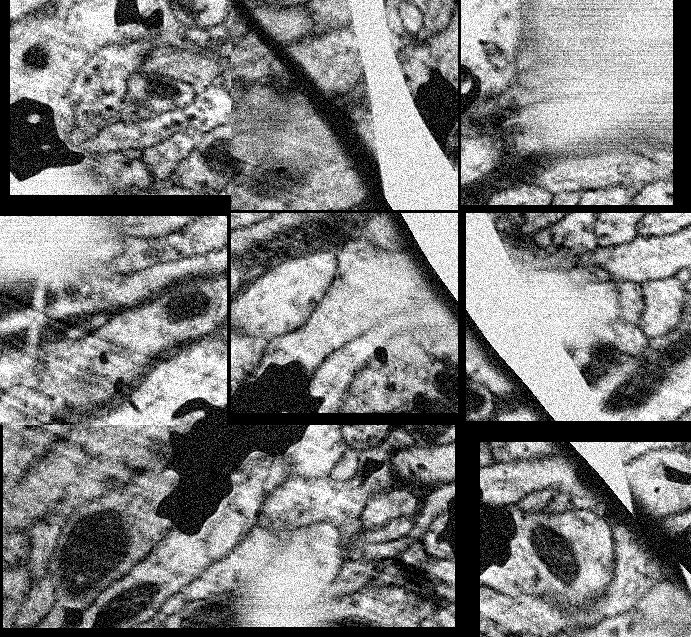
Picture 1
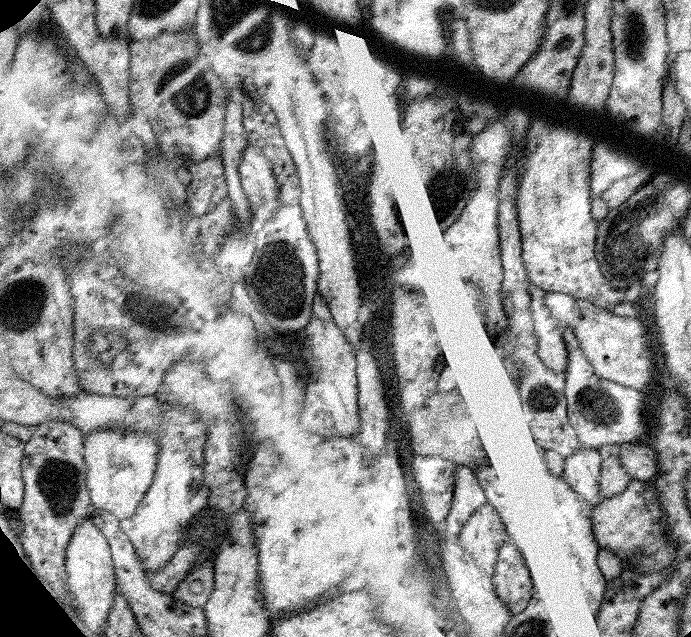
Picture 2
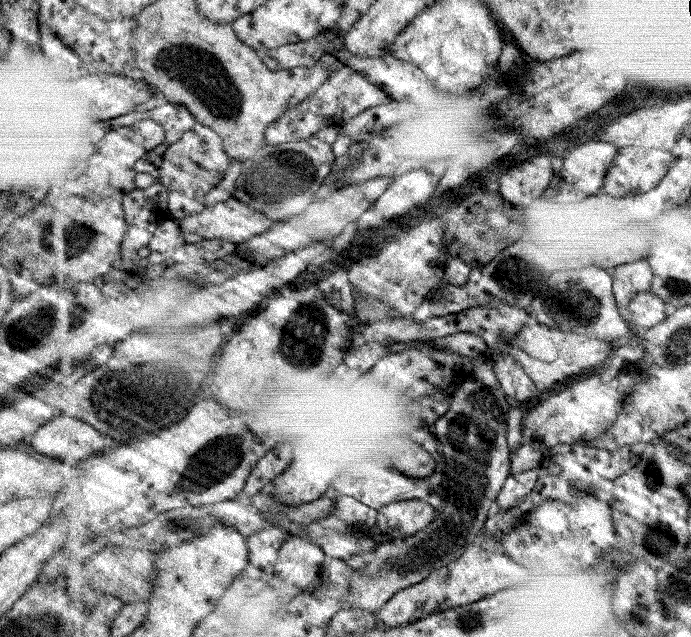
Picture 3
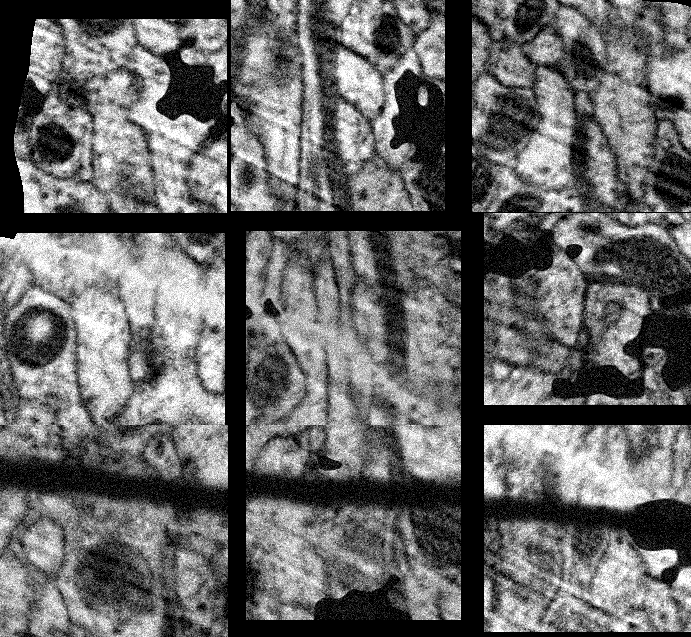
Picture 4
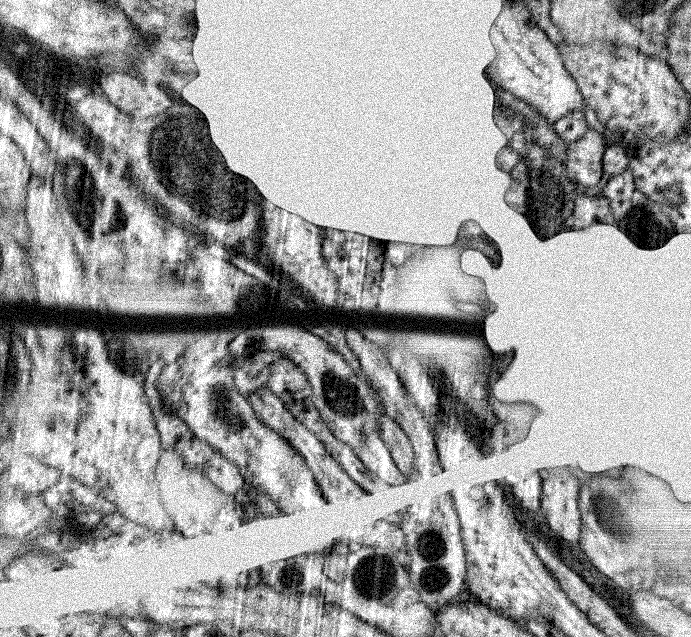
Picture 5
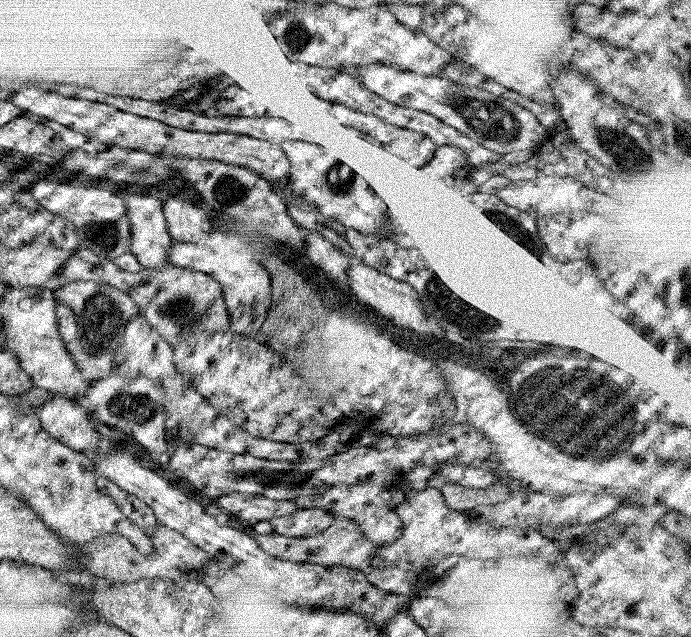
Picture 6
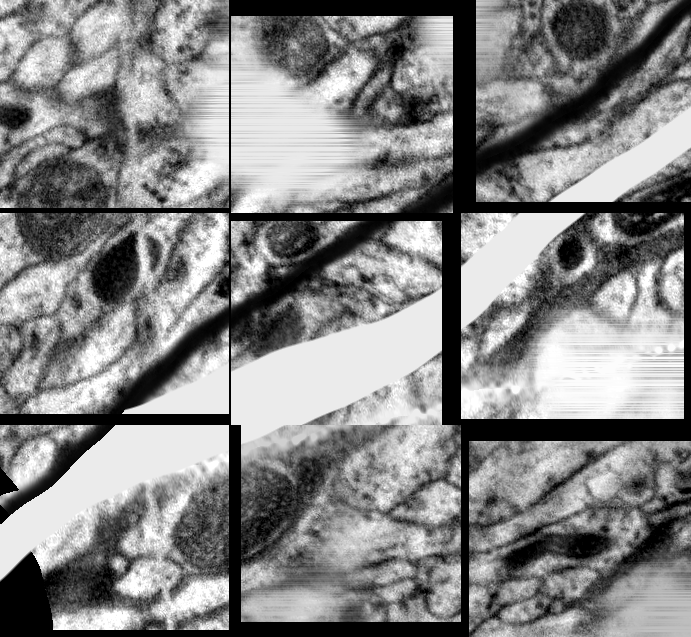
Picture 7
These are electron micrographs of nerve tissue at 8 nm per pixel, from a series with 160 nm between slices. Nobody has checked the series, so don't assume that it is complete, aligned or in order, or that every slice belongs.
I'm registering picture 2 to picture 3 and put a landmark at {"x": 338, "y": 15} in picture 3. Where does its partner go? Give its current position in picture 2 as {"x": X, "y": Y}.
{"x": 216, "y": 469}

